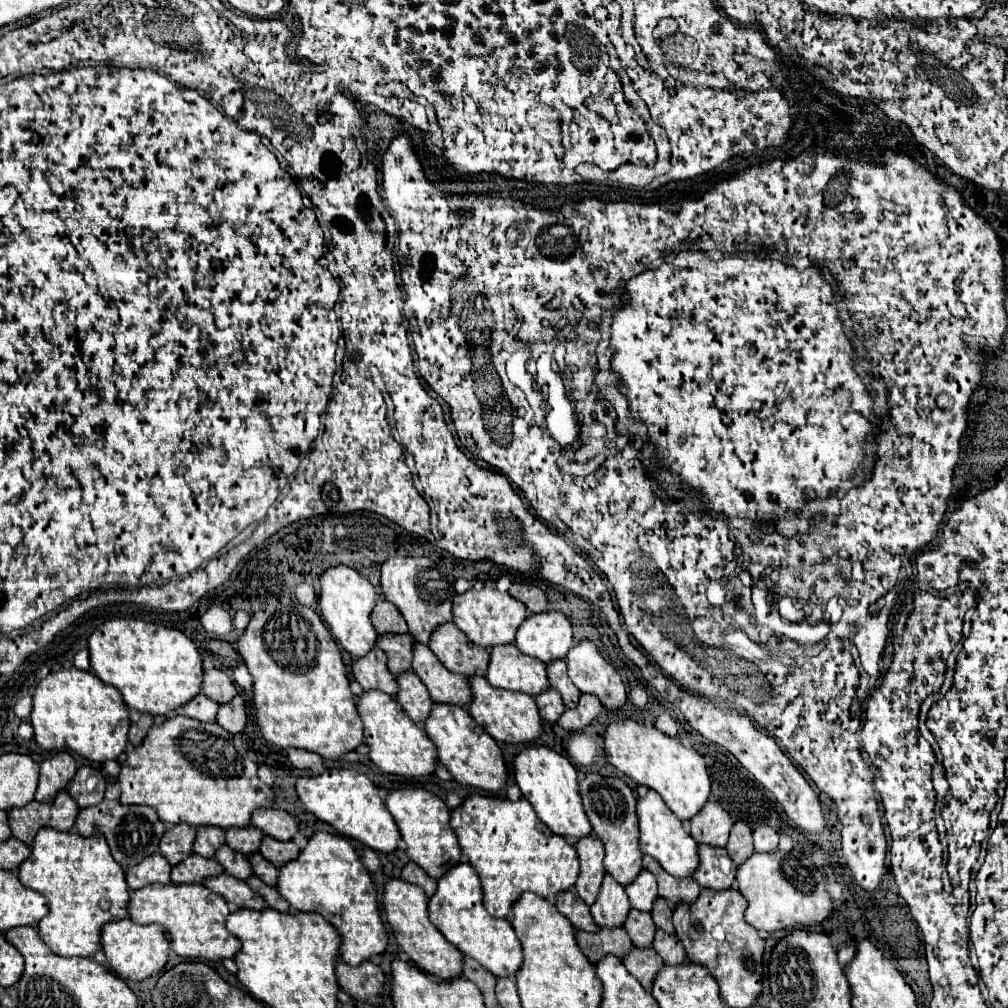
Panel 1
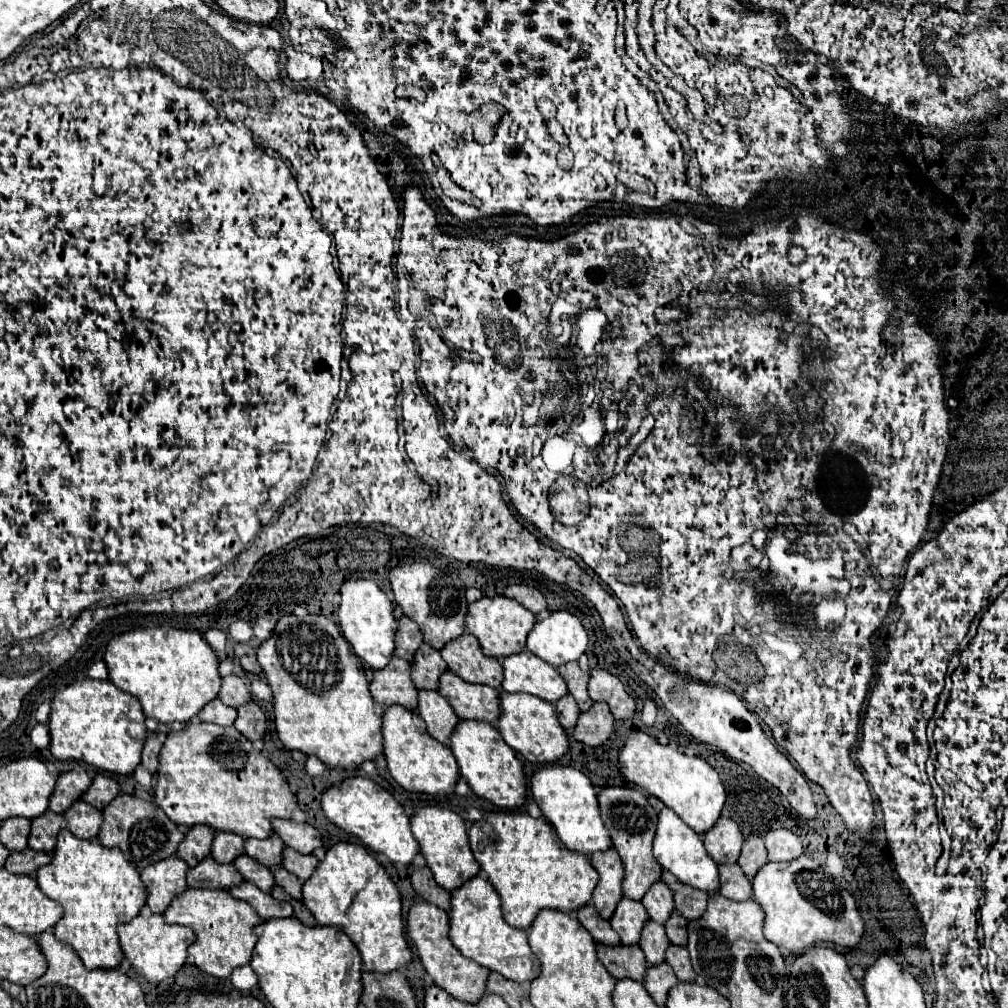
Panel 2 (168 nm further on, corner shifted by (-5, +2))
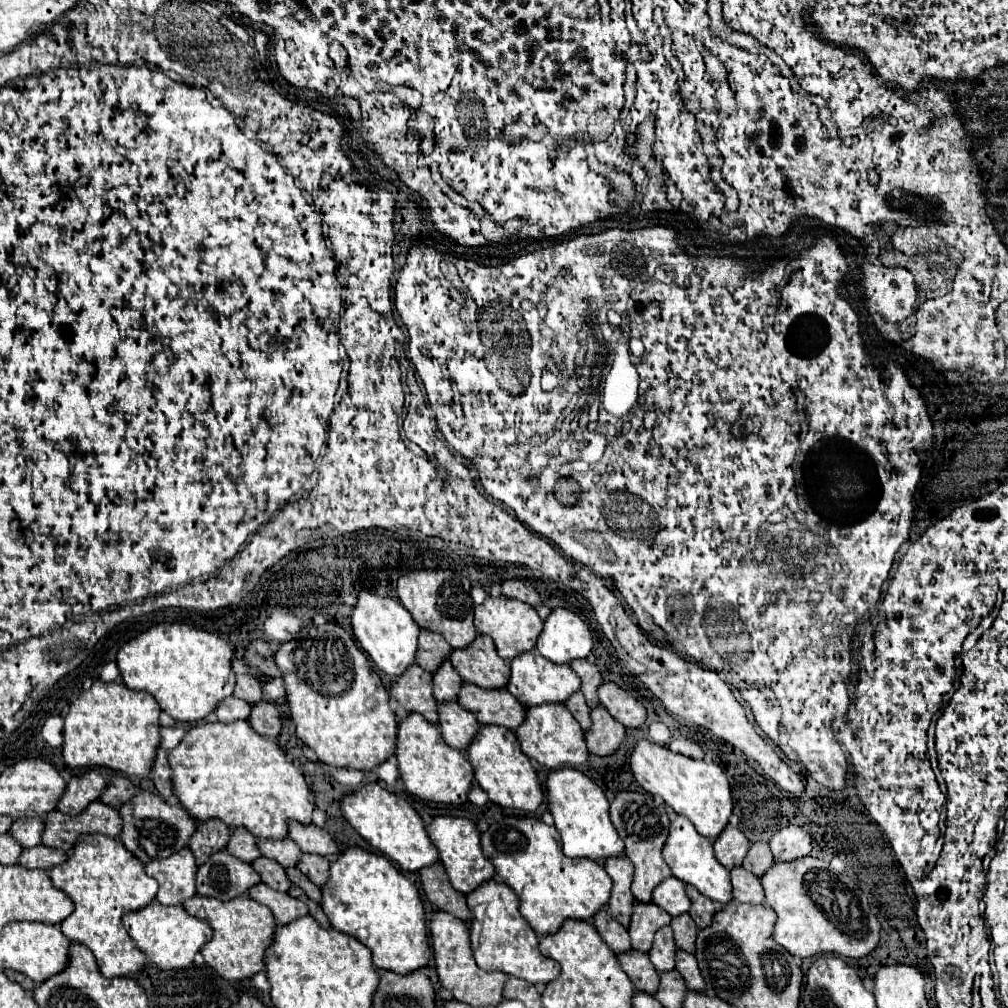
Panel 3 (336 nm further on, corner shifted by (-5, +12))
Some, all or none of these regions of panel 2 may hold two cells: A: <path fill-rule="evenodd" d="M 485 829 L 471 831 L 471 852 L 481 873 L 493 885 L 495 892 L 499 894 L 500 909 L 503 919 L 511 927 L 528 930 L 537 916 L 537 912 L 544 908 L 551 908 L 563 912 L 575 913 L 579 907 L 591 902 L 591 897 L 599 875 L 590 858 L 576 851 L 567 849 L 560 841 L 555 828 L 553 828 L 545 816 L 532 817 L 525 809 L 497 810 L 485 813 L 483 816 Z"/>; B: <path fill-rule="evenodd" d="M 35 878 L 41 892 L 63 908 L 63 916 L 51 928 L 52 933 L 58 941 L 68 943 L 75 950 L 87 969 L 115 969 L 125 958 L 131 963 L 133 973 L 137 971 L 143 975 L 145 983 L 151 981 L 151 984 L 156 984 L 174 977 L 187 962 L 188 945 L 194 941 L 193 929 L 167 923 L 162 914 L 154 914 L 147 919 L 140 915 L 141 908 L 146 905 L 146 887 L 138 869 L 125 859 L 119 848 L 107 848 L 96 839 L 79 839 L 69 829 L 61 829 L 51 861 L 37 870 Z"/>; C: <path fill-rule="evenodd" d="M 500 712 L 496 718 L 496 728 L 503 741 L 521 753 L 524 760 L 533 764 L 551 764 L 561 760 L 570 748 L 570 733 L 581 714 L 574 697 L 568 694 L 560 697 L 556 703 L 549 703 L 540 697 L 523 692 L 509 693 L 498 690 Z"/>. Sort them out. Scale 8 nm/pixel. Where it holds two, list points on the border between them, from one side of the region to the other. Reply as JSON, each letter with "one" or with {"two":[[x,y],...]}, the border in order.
{"A":"one","B":{"two":[[139,915],[137,914],[129,920],[122,921],[116,927],[118,944],[124,957]]},"C":{"two":[[554,704],[558,722],[569,734]]}}

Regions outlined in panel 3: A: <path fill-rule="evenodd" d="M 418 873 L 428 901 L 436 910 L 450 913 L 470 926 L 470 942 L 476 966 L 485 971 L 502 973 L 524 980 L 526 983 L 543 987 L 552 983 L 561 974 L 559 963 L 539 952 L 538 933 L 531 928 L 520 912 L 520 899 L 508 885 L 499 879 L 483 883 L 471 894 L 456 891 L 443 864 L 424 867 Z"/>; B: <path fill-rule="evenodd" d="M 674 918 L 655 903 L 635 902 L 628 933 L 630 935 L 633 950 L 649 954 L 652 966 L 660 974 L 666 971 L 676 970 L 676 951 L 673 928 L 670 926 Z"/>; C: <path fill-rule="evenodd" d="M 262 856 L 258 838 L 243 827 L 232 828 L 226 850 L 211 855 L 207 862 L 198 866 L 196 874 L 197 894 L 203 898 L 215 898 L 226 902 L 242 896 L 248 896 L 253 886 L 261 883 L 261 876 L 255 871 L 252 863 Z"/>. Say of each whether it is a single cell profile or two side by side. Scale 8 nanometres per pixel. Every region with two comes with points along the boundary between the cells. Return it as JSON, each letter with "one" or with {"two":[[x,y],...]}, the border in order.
{"A":{"two":[[466,895],[466,905],[473,916],[469,923],[470,925]]},"B":{"two":[[669,926],[662,926],[655,933],[651,947],[648,950],[649,953]]},"C":{"two":[[226,849],[237,858],[251,864]]}}

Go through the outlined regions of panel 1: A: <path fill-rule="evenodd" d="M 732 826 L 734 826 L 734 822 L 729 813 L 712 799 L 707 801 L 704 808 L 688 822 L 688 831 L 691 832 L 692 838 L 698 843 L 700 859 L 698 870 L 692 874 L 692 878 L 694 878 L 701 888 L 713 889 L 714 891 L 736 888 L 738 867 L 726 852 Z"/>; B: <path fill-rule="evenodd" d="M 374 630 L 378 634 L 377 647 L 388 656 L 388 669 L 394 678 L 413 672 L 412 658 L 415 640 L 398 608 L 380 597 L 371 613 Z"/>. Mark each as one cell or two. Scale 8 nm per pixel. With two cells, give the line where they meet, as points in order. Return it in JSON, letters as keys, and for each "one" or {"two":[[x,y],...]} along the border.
{"A":{"two":[[698,844],[712,846],[725,848]]},"B":{"two":[[408,633],[389,633],[378,636]]}}

